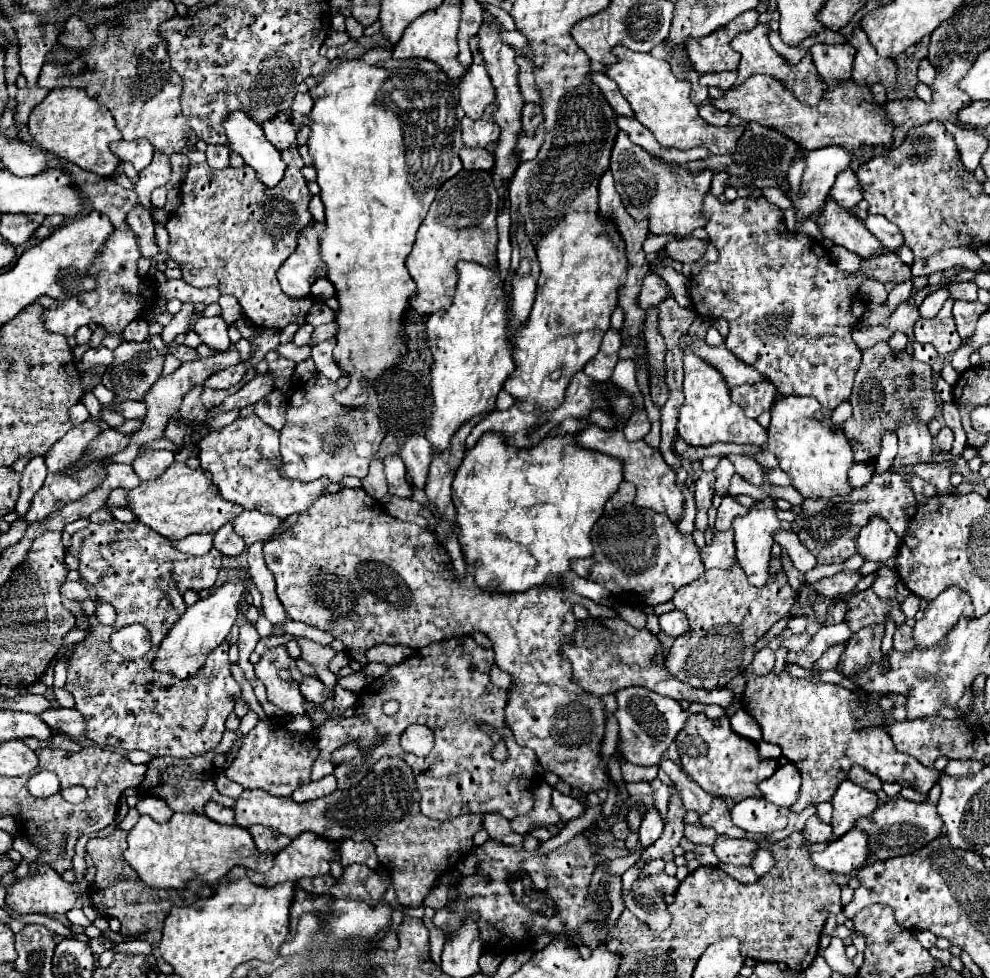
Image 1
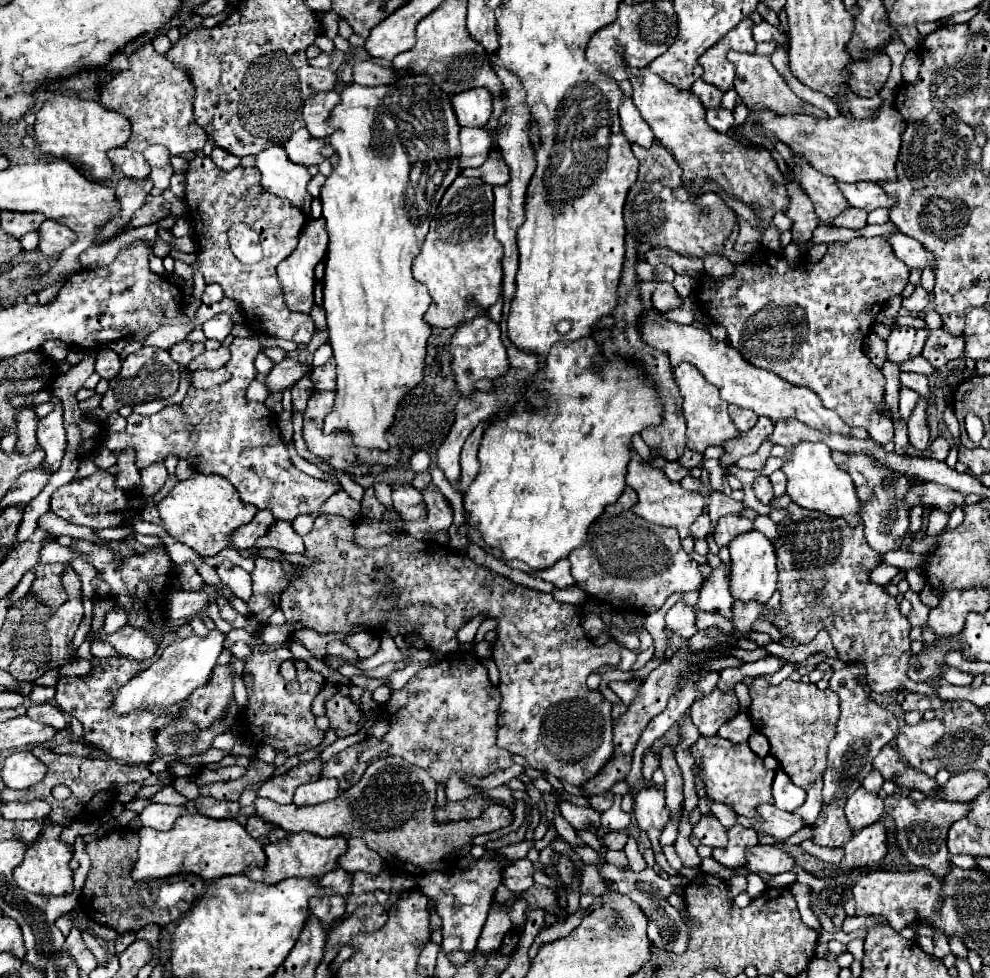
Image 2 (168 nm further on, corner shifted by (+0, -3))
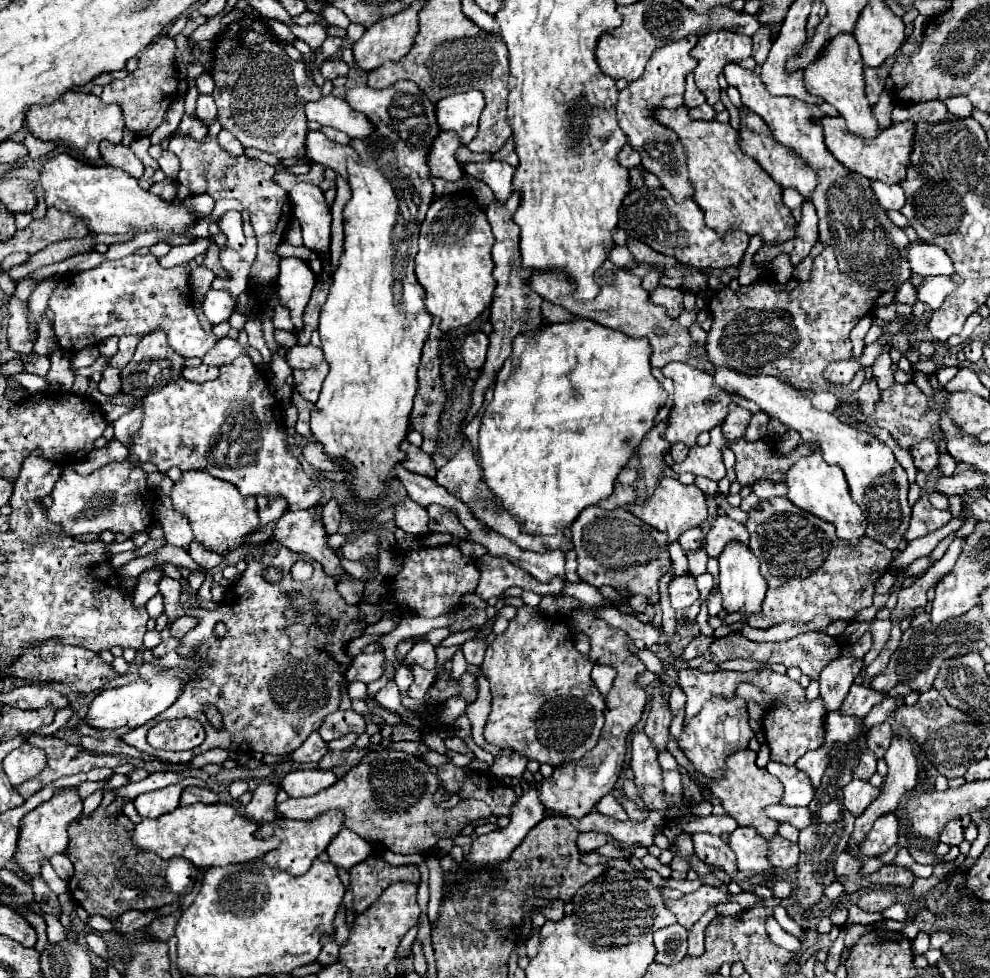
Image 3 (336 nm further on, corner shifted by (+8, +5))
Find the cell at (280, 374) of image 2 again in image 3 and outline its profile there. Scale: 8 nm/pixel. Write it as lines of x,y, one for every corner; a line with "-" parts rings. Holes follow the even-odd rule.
308,344
308,346
292,346
286,352
286,362
292,370
306,370
306,368
314,368
316,364
320,364
320,360
324,360
324,354
320,348

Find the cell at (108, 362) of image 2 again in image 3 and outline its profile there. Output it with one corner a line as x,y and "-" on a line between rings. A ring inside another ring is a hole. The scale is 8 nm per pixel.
106,366
102,372
102,382
98,384
98,390
106,396
114,396
120,392
120,368

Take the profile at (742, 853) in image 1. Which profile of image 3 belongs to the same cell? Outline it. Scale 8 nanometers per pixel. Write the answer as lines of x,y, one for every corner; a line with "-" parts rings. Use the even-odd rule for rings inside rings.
776,834
772,840
768,840
768,860
774,868
780,868
780,870
788,870
796,866
798,844
792,844

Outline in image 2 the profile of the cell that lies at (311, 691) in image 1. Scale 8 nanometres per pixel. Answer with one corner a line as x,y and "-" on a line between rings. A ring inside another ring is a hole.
336,694
326,702
326,716
330,718
330,728
338,734
338,738
344,738
358,732
358,722
364,714
350,698

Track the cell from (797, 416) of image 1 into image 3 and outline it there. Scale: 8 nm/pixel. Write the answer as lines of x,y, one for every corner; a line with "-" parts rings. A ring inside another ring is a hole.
810,452
802,456
796,464
792,464
786,472
786,486
788,486
788,500
798,508
816,514
822,520
828,520
836,526
836,534
850,544
858,544
860,536
864,536
864,514
860,506
850,500
848,484
844,480
844,472
838,466
830,466
824,462
822,452

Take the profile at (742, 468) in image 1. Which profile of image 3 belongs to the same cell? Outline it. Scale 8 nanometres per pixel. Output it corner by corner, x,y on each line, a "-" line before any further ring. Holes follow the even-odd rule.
756,480
752,484
752,492
758,498
772,498
772,496
786,496
784,482
770,482
770,480

